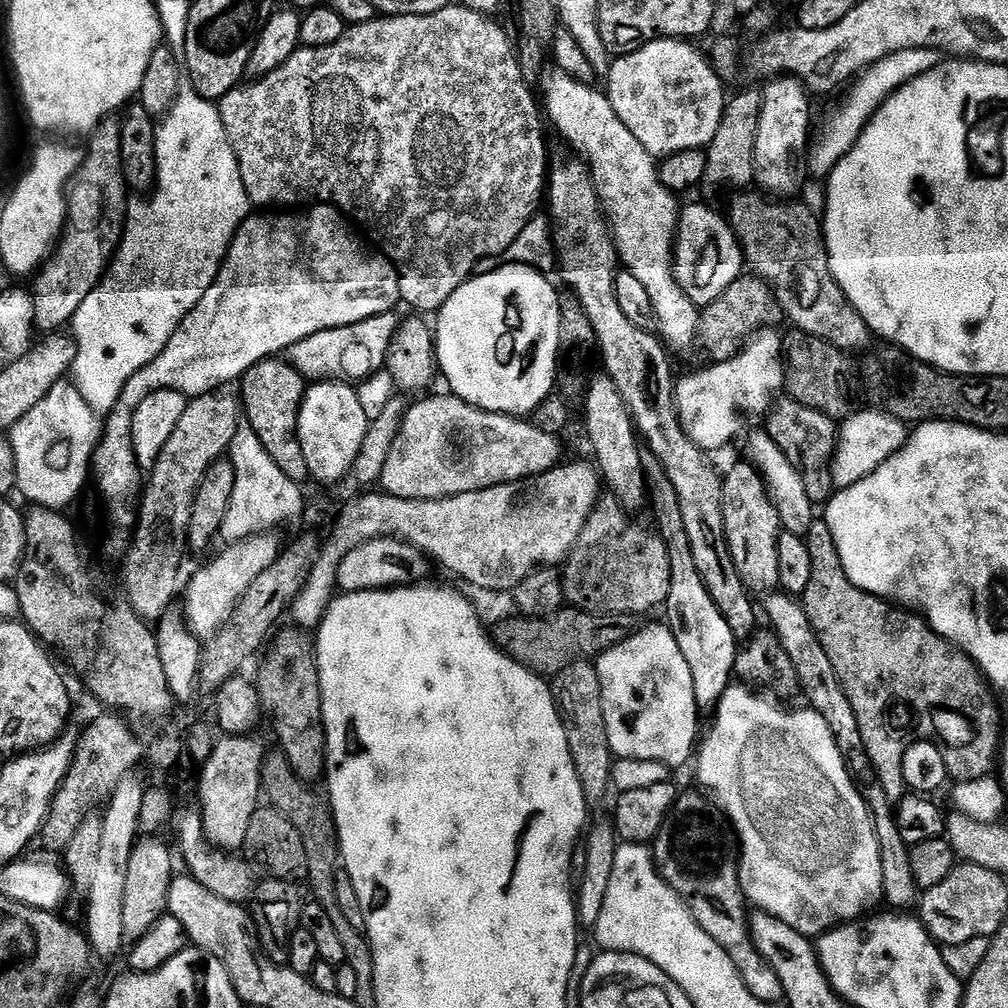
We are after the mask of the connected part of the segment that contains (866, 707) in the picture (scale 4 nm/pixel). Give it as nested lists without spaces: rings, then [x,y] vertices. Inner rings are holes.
[[[823,518],[813,519],[806,539],[810,550],[810,583],[807,584],[802,597],[804,613],[806,618],[810,618],[810,626],[818,634],[822,646],[826,646],[826,654],[830,654],[830,663],[834,666],[834,674],[838,674],[838,682],[842,682],[842,690],[846,690],[846,698],[850,698],[850,706],[854,706],[854,718],[858,718],[858,730],[862,730],[862,742],[866,746],[871,760],[880,762],[884,756],[884,747],[892,748],[893,757],[899,758],[904,755],[904,750],[909,744],[914,744],[918,740],[931,740],[939,748],[943,748],[944,757],[948,763],[948,775],[953,781],[980,779],[989,775],[997,767],[998,749],[1001,747],[1002,741],[1000,741],[1000,716],[992,702],[994,694],[988,681],[984,678],[984,673],[976,667],[976,664],[961,648],[957,648],[946,638],[939,636],[923,616],[854,586],[854,582],[850,582],[850,578],[846,578],[846,570],[842,566],[838,546],[834,546],[834,534],[830,534],[830,526]]]

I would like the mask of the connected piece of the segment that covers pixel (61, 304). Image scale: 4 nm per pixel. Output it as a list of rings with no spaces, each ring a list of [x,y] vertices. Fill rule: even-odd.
[[[105,122],[91,133],[88,144],[88,152],[86,148],[86,155],[80,163],[80,169],[76,172],[74,179],[70,184],[70,191],[67,193],[66,199],[68,201],[68,214],[66,217],[66,231],[61,235],[58,241],[58,247],[53,251],[52,255],[48,257],[46,263],[39,269],[36,280],[36,292],[34,291],[34,299],[36,302],[36,323],[42,329],[54,328],[50,330],[60,330],[60,328],[67,325],[74,318],[74,314],[78,310],[78,306],[82,306],[82,302],[86,302],[86,297],[91,294],[94,289],[104,279],[104,273],[107,272],[109,264],[112,262],[112,257],[115,256],[117,248],[120,246],[120,237],[124,234],[124,218],[128,214],[128,205],[130,203],[130,189],[124,182],[124,175],[122,174],[122,154],[120,153],[120,125],[116,122]]]

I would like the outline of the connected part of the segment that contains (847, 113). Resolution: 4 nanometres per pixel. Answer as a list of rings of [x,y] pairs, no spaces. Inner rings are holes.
[[[915,48],[914,50],[898,50],[882,58],[871,68],[863,71],[856,86],[849,92],[844,105],[828,120],[828,126],[820,138],[812,157],[807,157],[806,168],[820,178],[827,178],[836,169],[838,162],[848,153],[853,145],[858,142],[862,130],[872,120],[872,115],[888,100],[889,96],[896,93],[907,81],[918,78],[930,70],[934,70],[946,59],[943,48]]]

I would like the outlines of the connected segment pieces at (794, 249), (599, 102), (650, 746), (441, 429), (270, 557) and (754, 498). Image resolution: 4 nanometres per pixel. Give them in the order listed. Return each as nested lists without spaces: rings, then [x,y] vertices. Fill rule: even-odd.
[[[750,191],[740,194],[729,206],[726,219],[744,252],[744,263],[751,275],[772,289],[781,313],[795,331],[822,338],[822,342],[830,342],[830,346],[849,354],[866,351],[874,341],[874,333],[848,301],[830,270],[821,217],[804,204]]]
[[[551,70],[544,76],[540,88],[544,91],[542,108],[552,124],[582,155],[588,156],[587,167],[600,195],[600,203],[616,241],[619,263],[646,286],[656,314],[659,335],[673,349],[693,343],[700,324],[701,309],[686,294],[672,273],[676,226],[680,223],[677,197],[660,181],[657,161],[630,134],[628,127],[614,114],[607,95],[592,84],[583,84],[570,74]],[[660,328],[660,329],[659,329]],[[673,344],[673,345],[672,345]]]
[[[660,624],[641,627],[630,638],[626,638],[626,642],[606,650],[606,654],[595,661],[595,666],[602,686],[602,710],[606,714],[606,734],[610,738],[613,757],[642,758],[676,770],[687,760],[689,763],[693,759],[702,712],[696,703],[690,666],[686,666],[686,658],[682,658],[682,650],[678,650],[678,642],[671,628]]]
[[[451,394],[431,396],[417,399],[413,403],[417,404],[413,408],[411,405],[404,413],[380,475],[379,487],[387,495],[415,500],[437,500],[443,496],[477,492],[490,486],[541,476],[543,472],[557,467],[556,455],[560,452],[561,441],[550,434],[542,434],[542,430],[538,430],[527,419],[504,416],[500,412],[487,412]]]
[[[257,534],[229,543],[221,556],[214,557],[201,572],[194,573],[189,584],[187,581],[182,592],[182,616],[197,638],[215,636],[218,629],[232,616],[232,611],[236,609],[246,590],[250,590],[250,582],[254,582],[254,578],[258,578],[258,574],[262,574],[266,566],[270,566],[280,557],[282,544],[270,535],[272,534]]]
[[[743,463],[734,465],[722,476],[726,538],[730,546],[730,554],[734,558],[734,566],[744,580],[744,587],[756,594],[767,594],[780,588],[778,538],[782,529],[778,510],[770,498],[763,476],[751,463]]]

